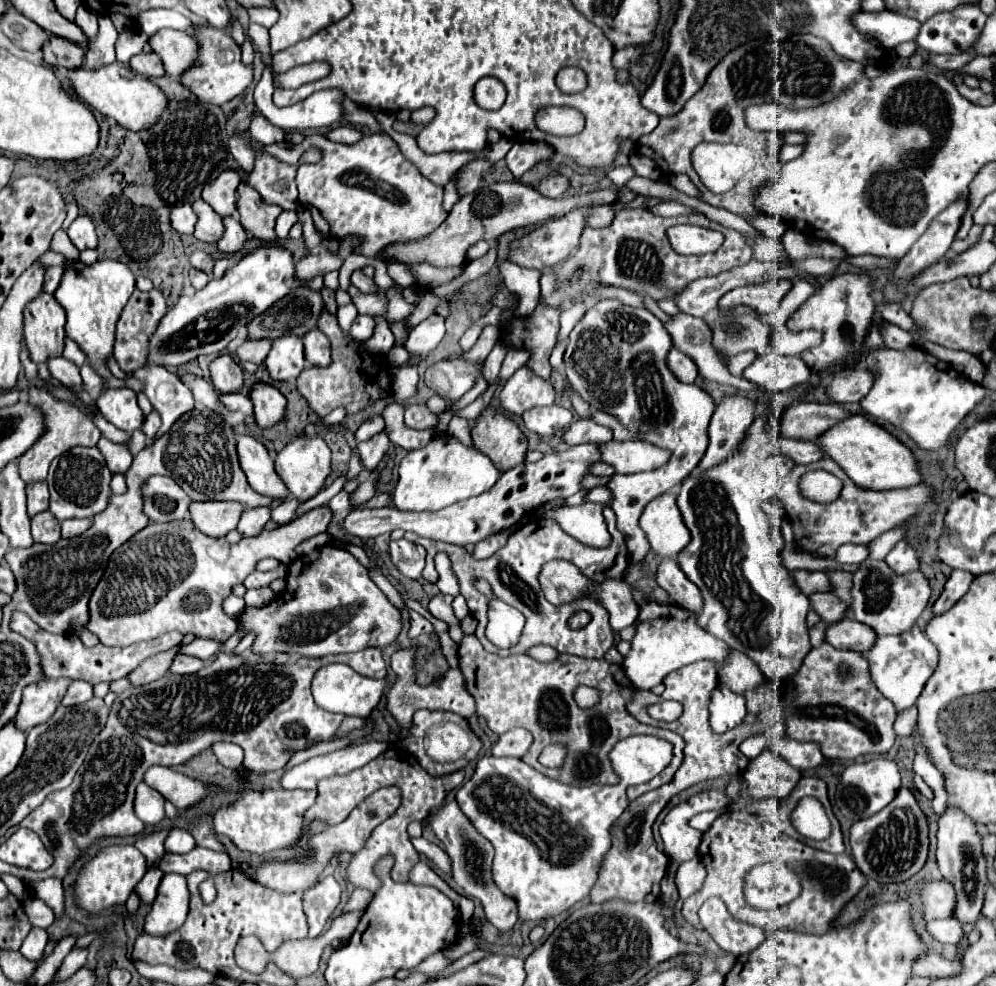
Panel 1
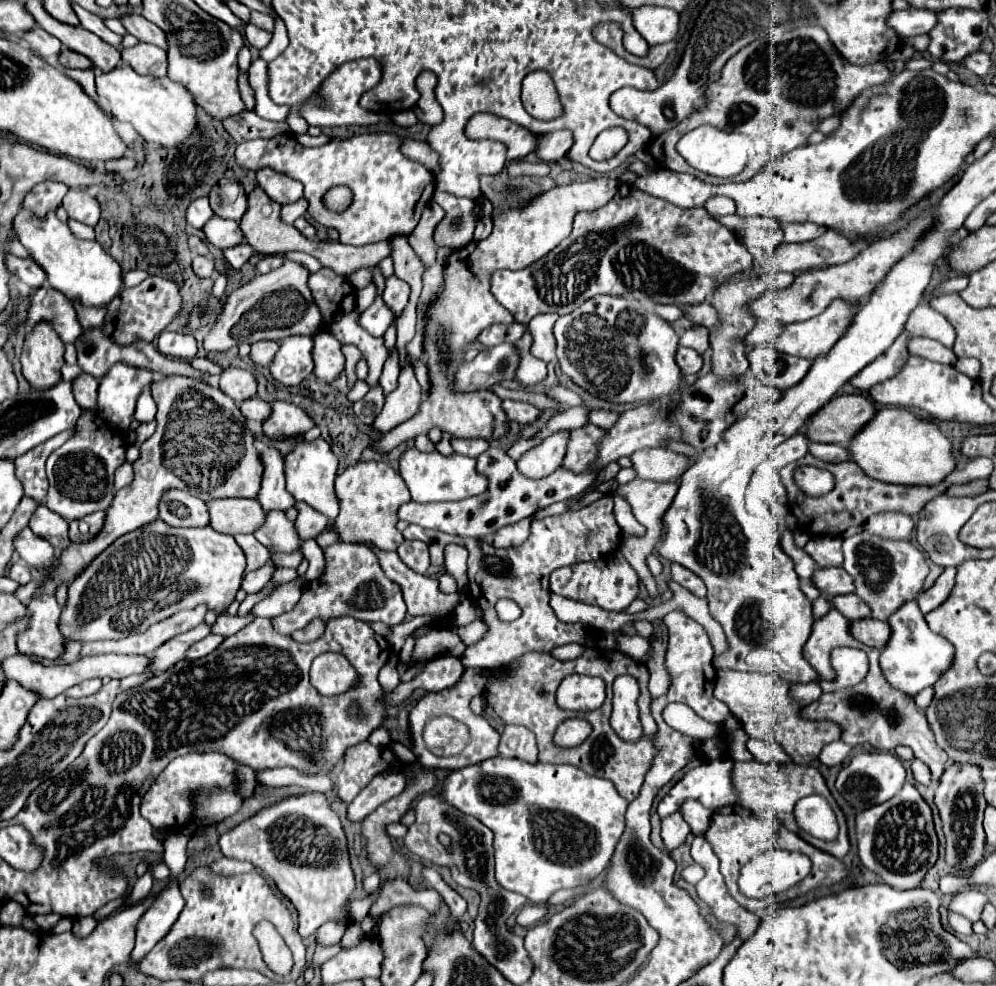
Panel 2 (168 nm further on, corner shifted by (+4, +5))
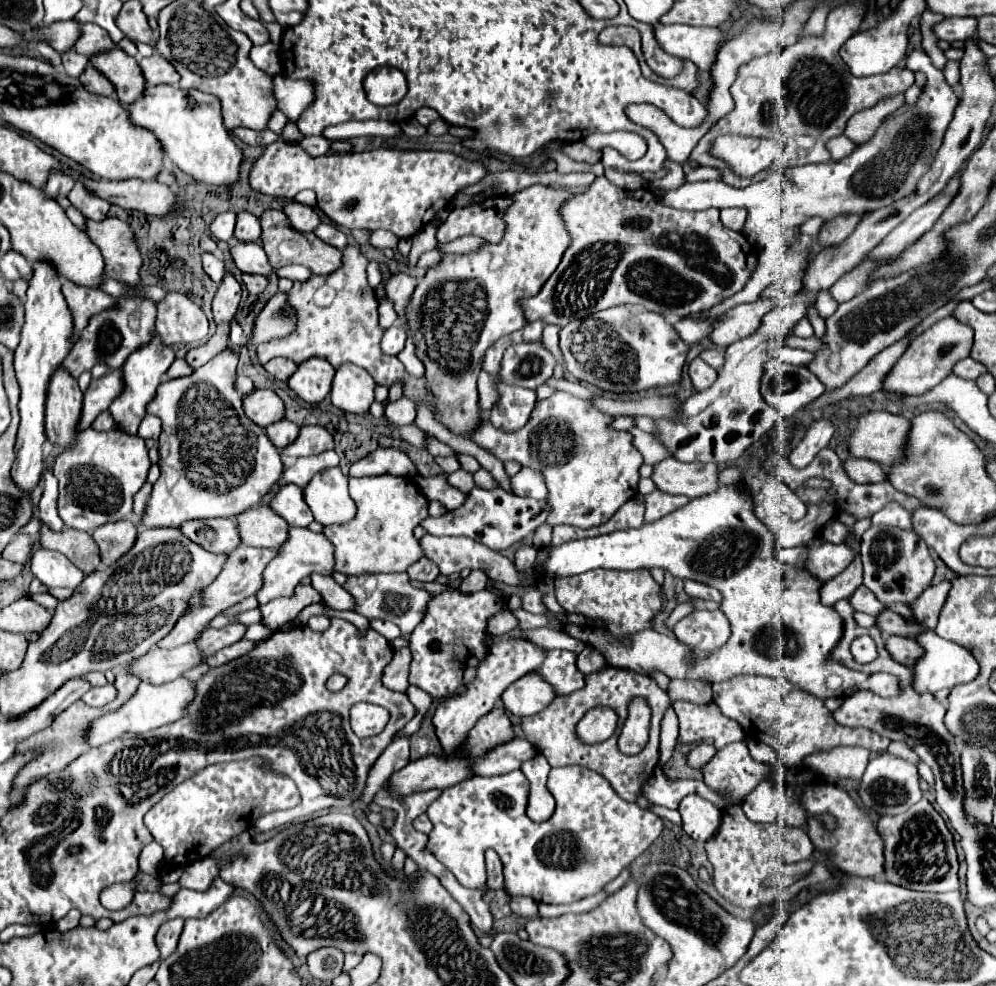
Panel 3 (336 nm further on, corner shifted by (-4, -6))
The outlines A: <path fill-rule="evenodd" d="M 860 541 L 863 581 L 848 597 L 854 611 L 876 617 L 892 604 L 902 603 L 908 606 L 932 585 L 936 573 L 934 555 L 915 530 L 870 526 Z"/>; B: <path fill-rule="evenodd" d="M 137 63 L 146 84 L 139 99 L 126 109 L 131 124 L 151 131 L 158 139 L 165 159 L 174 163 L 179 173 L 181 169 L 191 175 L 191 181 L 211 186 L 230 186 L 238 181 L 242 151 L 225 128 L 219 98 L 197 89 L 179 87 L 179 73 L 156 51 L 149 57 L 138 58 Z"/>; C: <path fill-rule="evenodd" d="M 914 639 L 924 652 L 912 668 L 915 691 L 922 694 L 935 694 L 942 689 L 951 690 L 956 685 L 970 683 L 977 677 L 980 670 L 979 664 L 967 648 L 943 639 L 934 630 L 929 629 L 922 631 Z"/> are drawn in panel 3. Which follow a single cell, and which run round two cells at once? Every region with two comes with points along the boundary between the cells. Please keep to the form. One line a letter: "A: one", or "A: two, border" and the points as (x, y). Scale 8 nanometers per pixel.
A: two, border (862, 585), (864, 584), (886, 607)
B: two, border (146, 84), (162, 83), (177, 84)
C: one

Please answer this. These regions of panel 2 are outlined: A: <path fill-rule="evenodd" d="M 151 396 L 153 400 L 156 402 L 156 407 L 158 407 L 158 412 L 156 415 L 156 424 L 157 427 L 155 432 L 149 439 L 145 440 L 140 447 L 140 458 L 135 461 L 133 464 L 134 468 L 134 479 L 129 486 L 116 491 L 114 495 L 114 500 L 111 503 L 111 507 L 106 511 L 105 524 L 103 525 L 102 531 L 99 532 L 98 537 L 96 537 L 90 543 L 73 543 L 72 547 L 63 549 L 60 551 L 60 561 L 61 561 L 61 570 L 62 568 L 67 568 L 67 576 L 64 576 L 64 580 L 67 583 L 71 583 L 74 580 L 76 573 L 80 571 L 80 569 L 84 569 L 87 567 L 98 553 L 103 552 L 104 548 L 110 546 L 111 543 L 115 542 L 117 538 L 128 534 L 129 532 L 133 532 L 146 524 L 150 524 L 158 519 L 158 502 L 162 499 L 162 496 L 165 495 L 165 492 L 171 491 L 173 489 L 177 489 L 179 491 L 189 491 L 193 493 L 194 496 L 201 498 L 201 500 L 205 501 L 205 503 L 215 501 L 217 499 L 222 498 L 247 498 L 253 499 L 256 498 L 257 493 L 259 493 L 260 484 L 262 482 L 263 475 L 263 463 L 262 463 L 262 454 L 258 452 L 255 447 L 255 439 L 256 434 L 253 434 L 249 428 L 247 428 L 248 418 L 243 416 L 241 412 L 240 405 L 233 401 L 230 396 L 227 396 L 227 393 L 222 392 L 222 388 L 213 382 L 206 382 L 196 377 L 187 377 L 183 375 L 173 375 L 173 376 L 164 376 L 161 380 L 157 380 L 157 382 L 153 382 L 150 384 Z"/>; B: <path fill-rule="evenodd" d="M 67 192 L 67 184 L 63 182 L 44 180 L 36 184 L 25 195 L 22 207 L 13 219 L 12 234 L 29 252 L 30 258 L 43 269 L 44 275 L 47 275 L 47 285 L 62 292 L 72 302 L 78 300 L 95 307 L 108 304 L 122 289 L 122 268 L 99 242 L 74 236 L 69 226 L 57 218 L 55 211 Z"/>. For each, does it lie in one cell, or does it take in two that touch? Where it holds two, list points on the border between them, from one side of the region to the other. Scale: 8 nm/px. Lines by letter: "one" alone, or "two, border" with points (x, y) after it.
A: one
B: two, border (22, 207), (29, 208), (37, 216), (43, 216), (50, 210), (54, 211)

